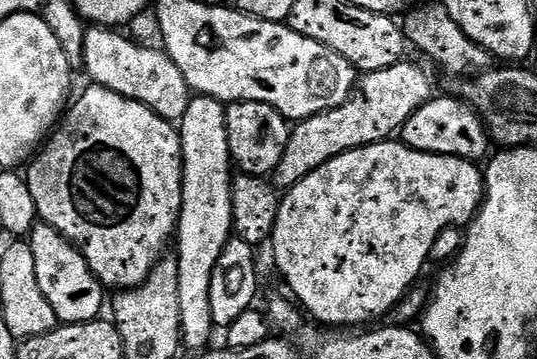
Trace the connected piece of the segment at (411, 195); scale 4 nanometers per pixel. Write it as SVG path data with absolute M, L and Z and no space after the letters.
M388 141L386 143L378 143L377 145L369 145L368 147L353 149L349 153L341 153L337 157L333 157L333 161L329 161L325 165L321 165L321 169L317 169L313 173L309 173L309 177L302 179L297 186L290 188L290 190L288 190L286 194L282 196L281 202L279 204L279 212L277 213L277 225L275 226L275 232L272 233L269 240L269 247L272 247L272 249L275 250L275 263L277 266L279 266L279 271L281 274L283 274L284 281L287 282L289 286L291 286L292 293L290 292L290 294L294 296L294 298L297 300L298 306L302 308L302 310L306 312L310 318L312 315L312 317L315 318L317 322L328 323L328 325L331 327L355 327L351 329L363 329L368 325L379 321L374 321L374 319L379 319L382 317L382 315L390 316L392 312L394 312L395 308L399 306L401 300L407 296L407 292L420 282L419 274L422 273L423 266L428 266L429 260L431 258L431 250L433 249L433 241L437 241L437 237L446 227L458 227L460 229L466 228L468 224L474 220L475 216L479 214L479 206L483 203L484 194L485 175L481 170L480 164L478 162L472 161L470 159L462 159L461 157L449 157L448 155L421 153L420 151L414 151L411 147L405 146L402 141Z

